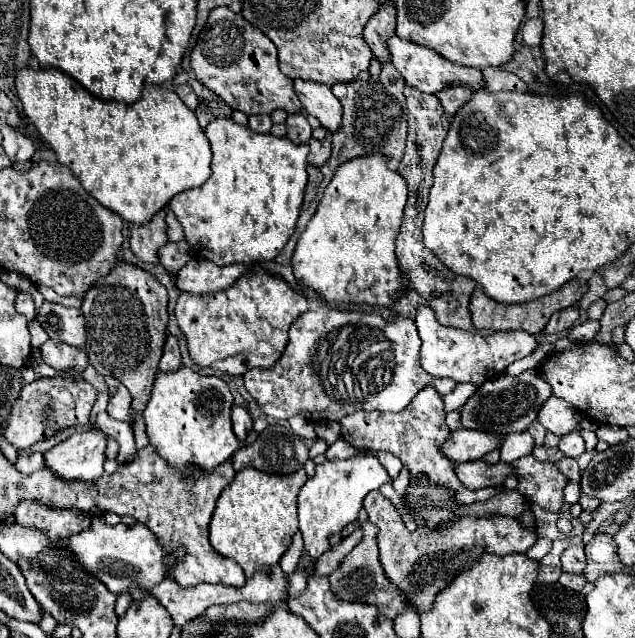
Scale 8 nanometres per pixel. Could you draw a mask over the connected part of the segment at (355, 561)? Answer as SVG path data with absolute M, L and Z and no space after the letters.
M370 521L364 523L364 537L362 537L362 541L340 561L340 567L334 573L328 575L328 581L330 581L330 589L332 589L332 593L336 597L340 597L344 601L356 601L356 603L374 605L388 619L394 619L398 613L406 611L404 595L400 593L400 589L394 589L394 585L384 575L384 569L382 569L380 559L378 559L376 529L374 529L374 525Z

